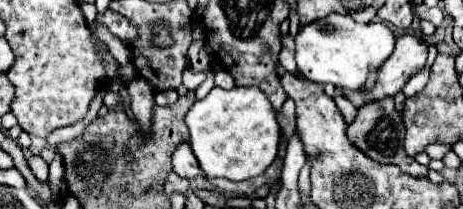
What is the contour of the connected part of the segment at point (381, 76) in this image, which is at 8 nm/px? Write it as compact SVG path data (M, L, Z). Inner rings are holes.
M405 34L397 38L393 54L383 62L377 74L375 88L365 92L365 90L341 90L343 96L347 96L355 108L367 104L367 102L377 102L389 96L395 96L397 92L403 90L407 80L417 74L427 62L427 46L421 38Z

